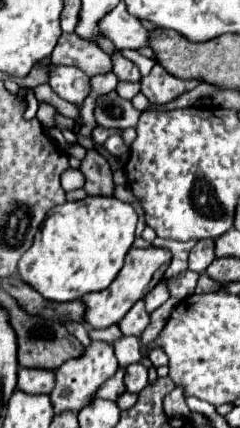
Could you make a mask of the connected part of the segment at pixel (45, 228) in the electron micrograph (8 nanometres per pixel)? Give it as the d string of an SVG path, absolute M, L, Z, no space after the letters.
M91 197L67 201L51 209L31 249L19 261L19 275L49 301L75 301L85 293L111 285L133 245L137 211L117 197Z

